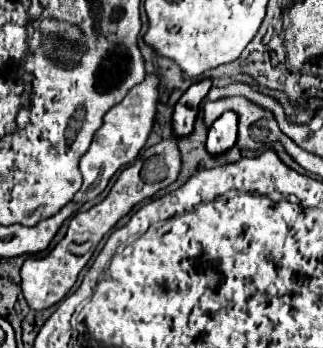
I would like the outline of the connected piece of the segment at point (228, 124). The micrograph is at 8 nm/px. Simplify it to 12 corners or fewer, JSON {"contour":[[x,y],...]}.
{"contour":[[224,112],[208,130],[206,148],[220,154],[236,144],[238,120]]}

